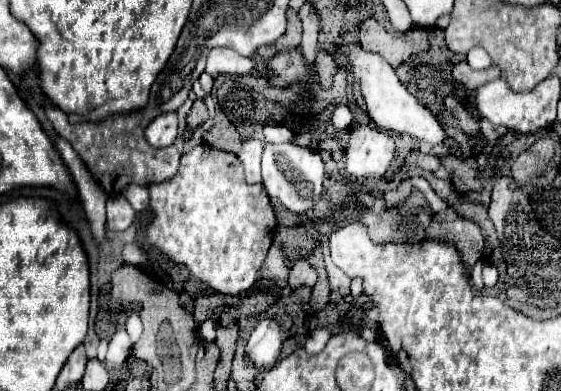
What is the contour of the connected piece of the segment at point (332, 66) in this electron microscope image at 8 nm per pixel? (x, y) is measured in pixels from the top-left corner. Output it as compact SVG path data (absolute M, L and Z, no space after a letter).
M320 50L318 52L318 58L316 58L316 62L314 62L314 68L316 68L316 72L318 72L318 78L320 78L320 84L322 84L322 88L332 88L332 84L334 84L334 74L338 72L338 64L336 64L336 60L326 52L326 50Z

